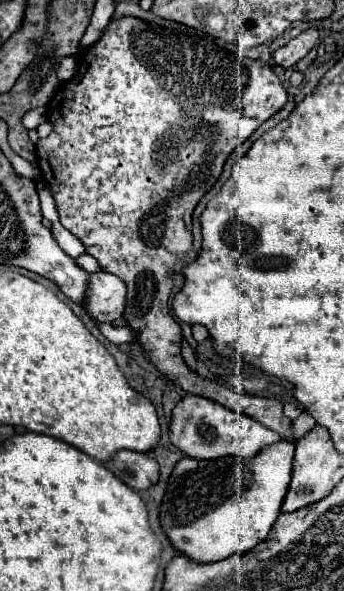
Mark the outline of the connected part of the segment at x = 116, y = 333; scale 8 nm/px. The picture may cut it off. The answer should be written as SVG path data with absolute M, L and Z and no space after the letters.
M100 323L100 331L108 341L112 341L116 345L124 345L124 343L134 343L136 341L136 337L132 335L132 331L128 327L114 327L114 325Z

